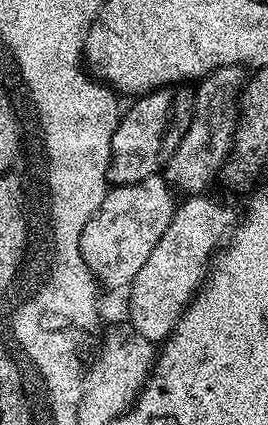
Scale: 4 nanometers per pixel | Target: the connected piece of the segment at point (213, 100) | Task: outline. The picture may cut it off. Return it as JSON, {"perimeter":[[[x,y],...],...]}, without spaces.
{"perimeter":[[[225,65],[201,78],[194,97],[194,122],[188,127],[180,147],[164,166],[164,177],[179,194],[202,195],[218,176],[233,144],[234,127],[240,116],[242,86],[248,80],[243,66]]]}

